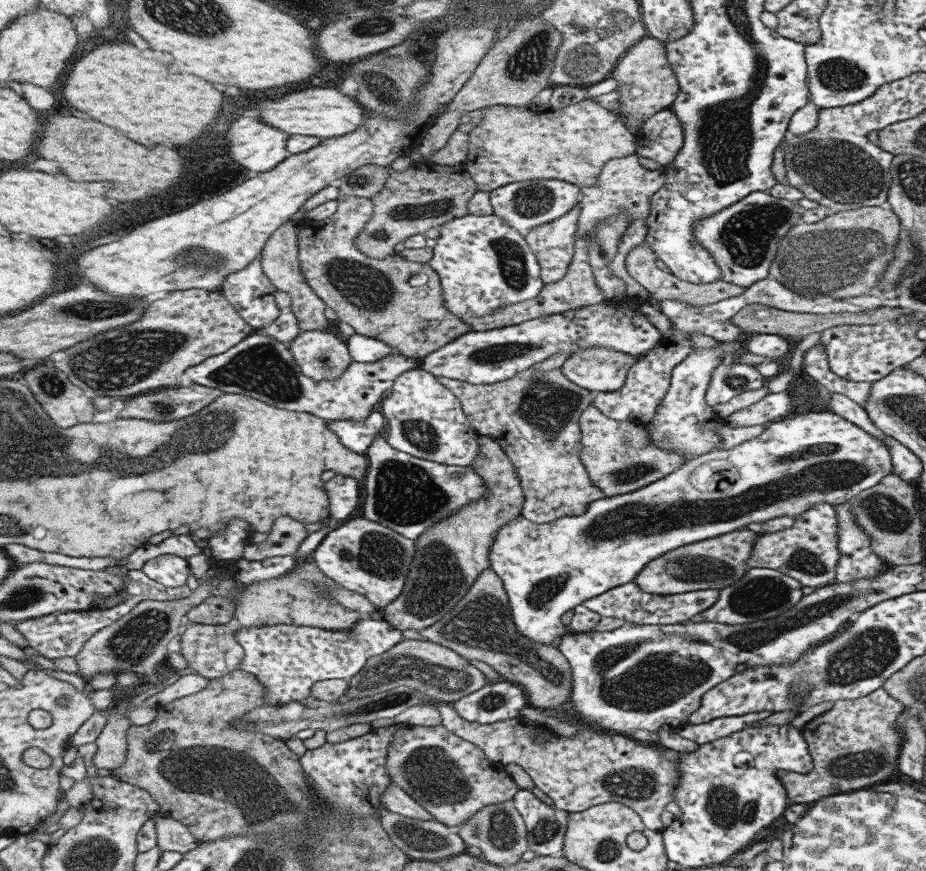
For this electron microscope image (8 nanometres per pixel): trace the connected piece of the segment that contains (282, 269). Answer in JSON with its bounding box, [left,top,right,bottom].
[261,221,334,332]

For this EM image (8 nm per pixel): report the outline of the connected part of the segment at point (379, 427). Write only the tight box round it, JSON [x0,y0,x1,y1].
[327,410,387,454]

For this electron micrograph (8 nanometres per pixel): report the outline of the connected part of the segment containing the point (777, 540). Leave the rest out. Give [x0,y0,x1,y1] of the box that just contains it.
[747,503,840,588]

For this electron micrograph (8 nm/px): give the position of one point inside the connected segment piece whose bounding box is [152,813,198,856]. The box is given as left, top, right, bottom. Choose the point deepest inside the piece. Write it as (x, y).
(171, 835)

